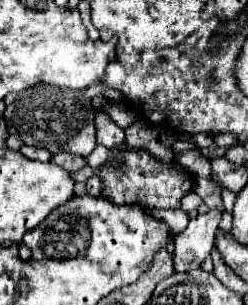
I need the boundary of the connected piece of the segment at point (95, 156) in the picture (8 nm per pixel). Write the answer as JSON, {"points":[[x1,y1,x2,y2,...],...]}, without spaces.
{"points":[[98,145,98,147,92,151,92,155,86,157,86,161,88,161,90,167,100,167,100,165,108,163,108,159,112,159,112,153,114,153,114,151,116,151,116,149,106,149,106,147]]}

